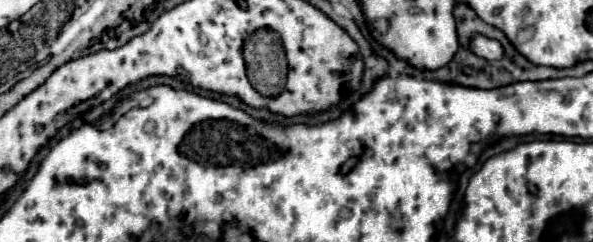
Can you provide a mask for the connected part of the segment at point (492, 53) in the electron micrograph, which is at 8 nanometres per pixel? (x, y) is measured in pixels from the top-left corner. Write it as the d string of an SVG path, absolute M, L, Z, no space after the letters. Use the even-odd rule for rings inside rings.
M477 35L471 41L471 49L475 55L479 55L487 61L497 61L497 59L505 57L505 49L501 47L501 43L495 39L483 39L483 35Z

